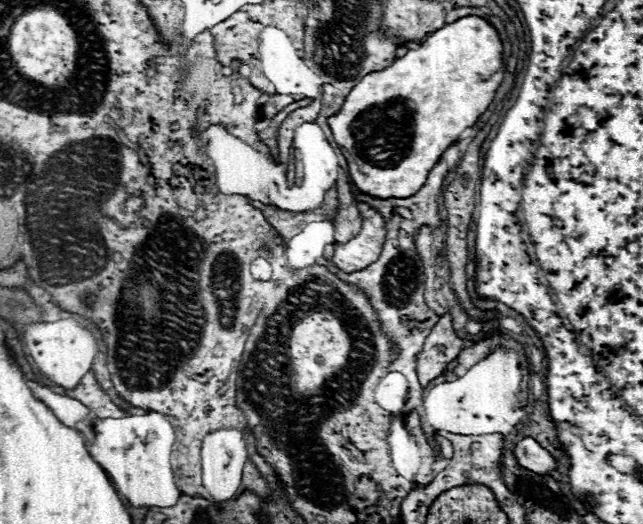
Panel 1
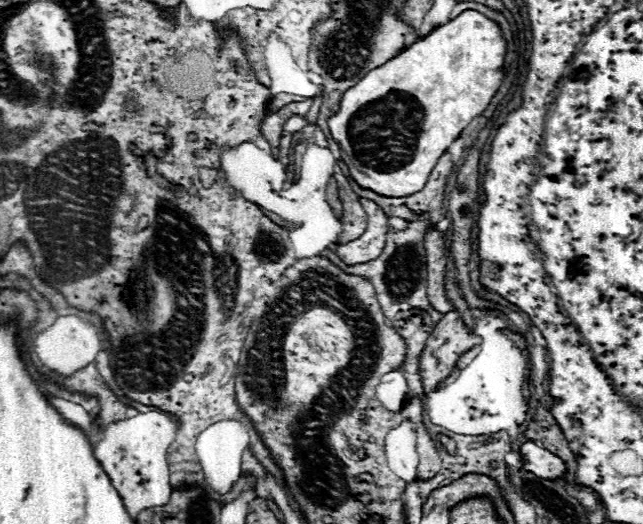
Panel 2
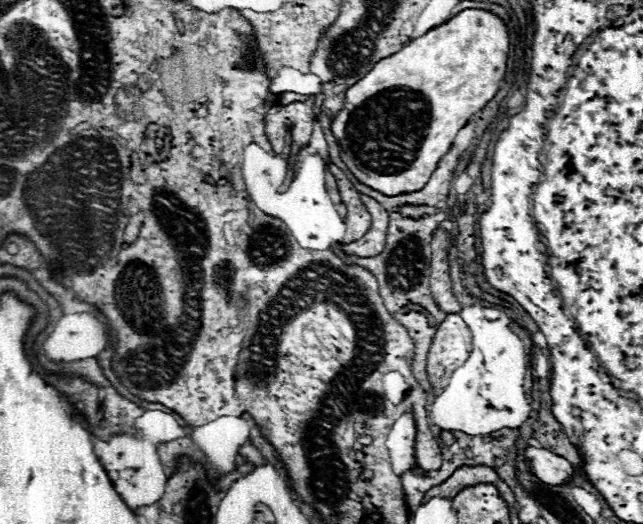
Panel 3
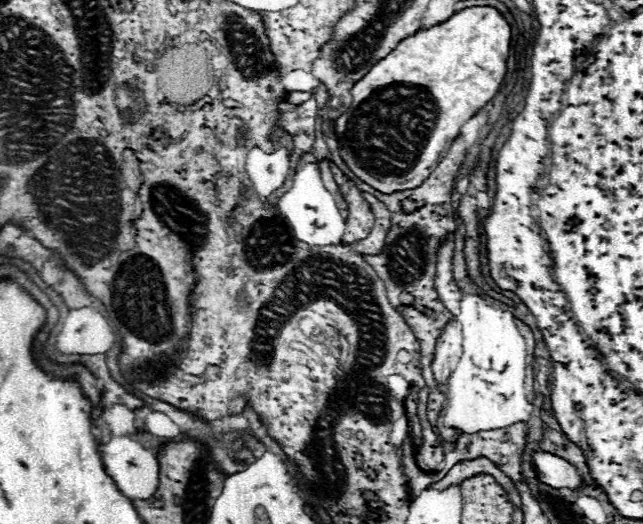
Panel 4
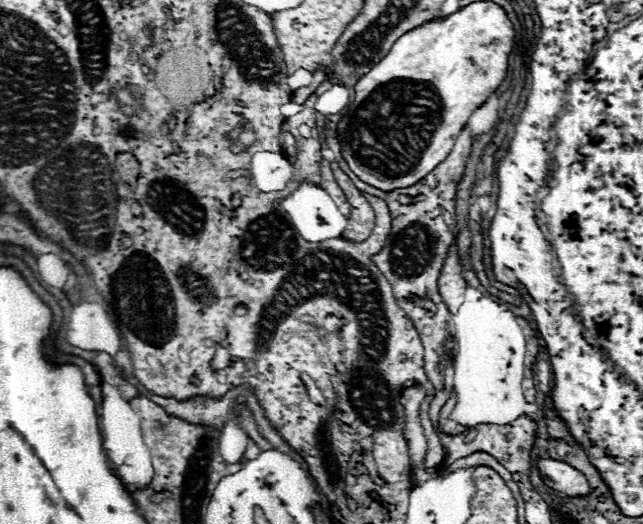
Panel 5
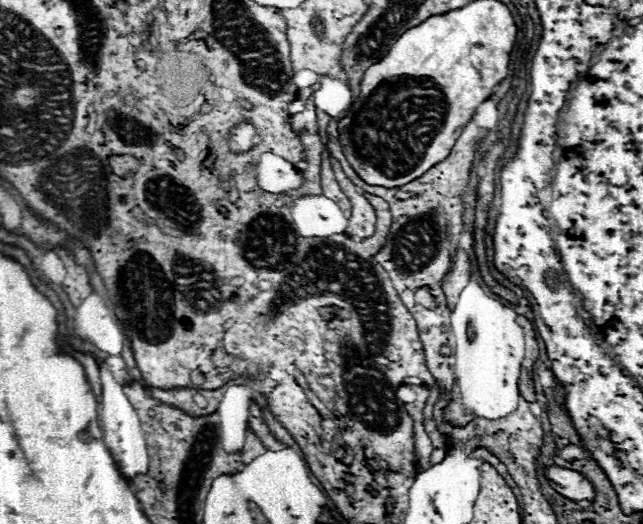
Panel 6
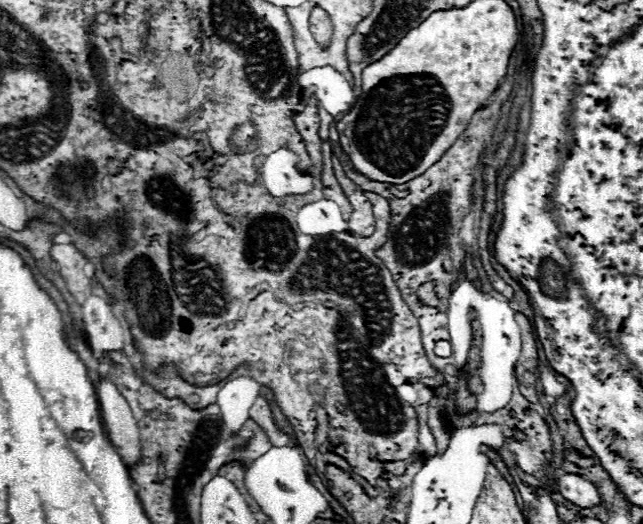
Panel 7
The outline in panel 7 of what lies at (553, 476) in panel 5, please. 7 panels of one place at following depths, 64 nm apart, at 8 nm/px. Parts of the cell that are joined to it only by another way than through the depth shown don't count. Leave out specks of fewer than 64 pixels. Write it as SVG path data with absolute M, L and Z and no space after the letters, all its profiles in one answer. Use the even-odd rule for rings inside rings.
M566 474L566 476L560 476L556 480L558 484L558 490L560 494L570 500L572 504L580 506L580 508L592 508L596 504L602 502L602 496L598 494L596 486L588 480L584 480L582 476L578 474Z

